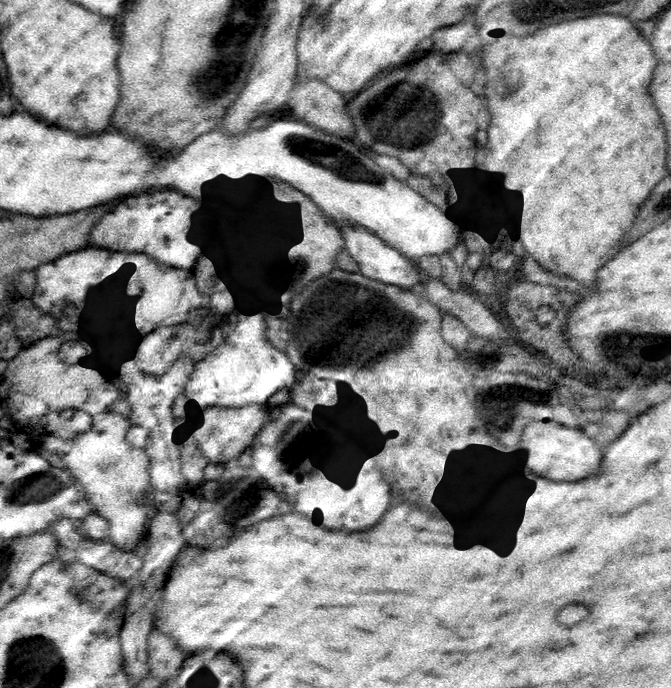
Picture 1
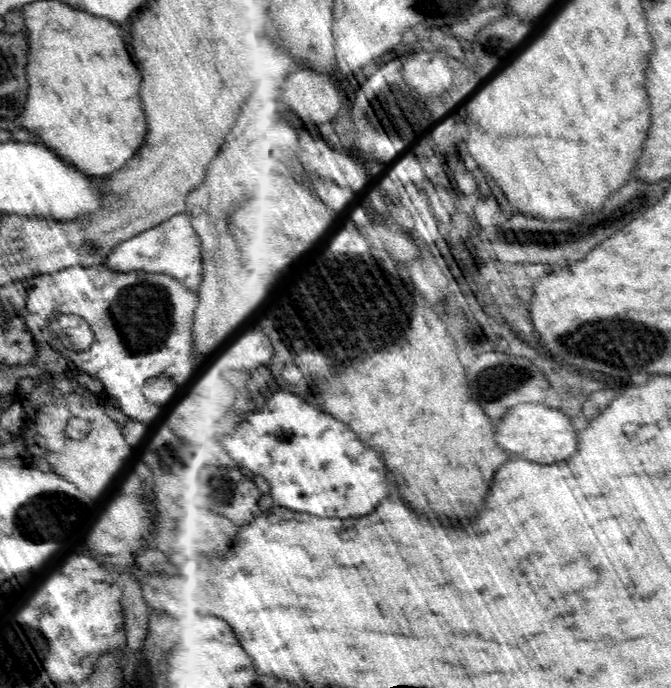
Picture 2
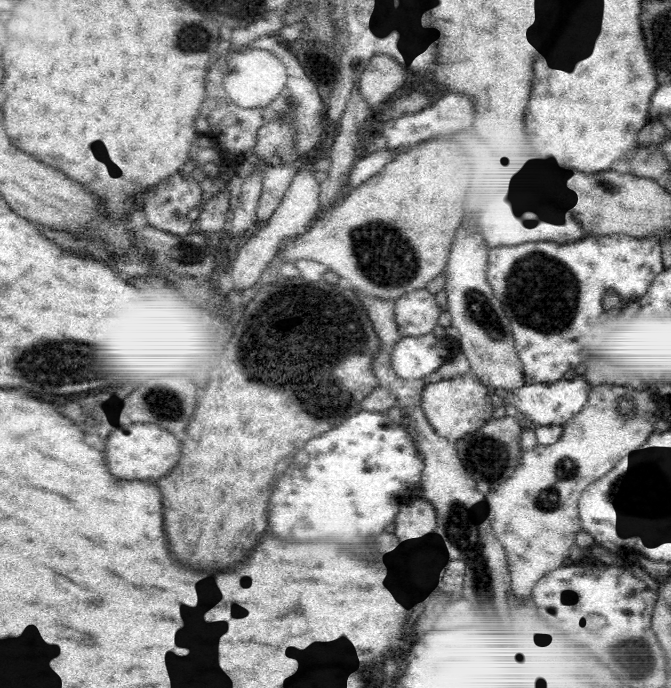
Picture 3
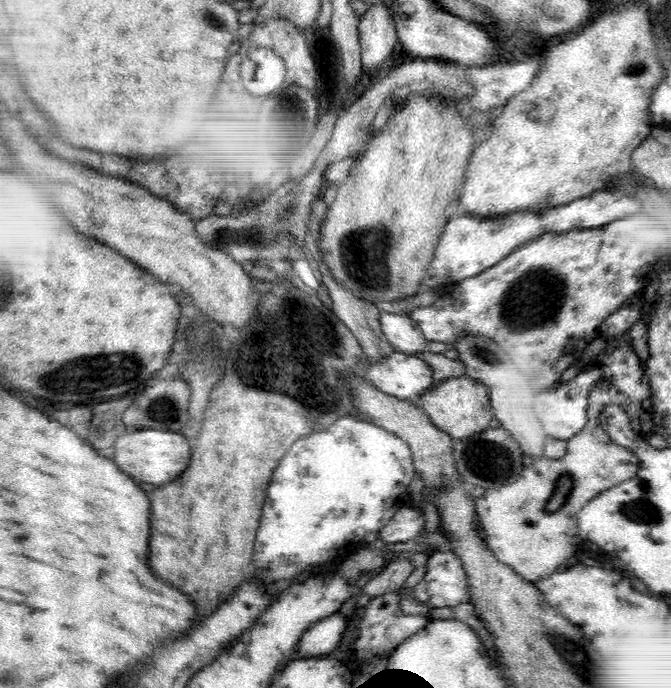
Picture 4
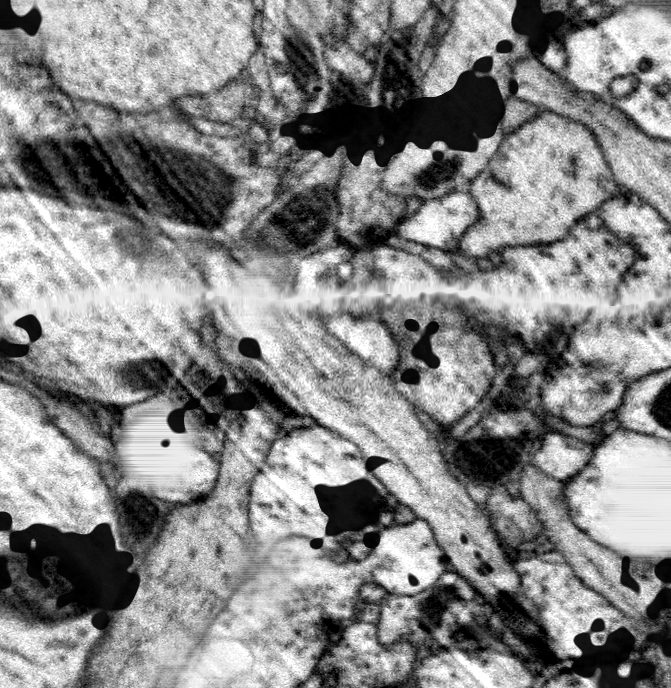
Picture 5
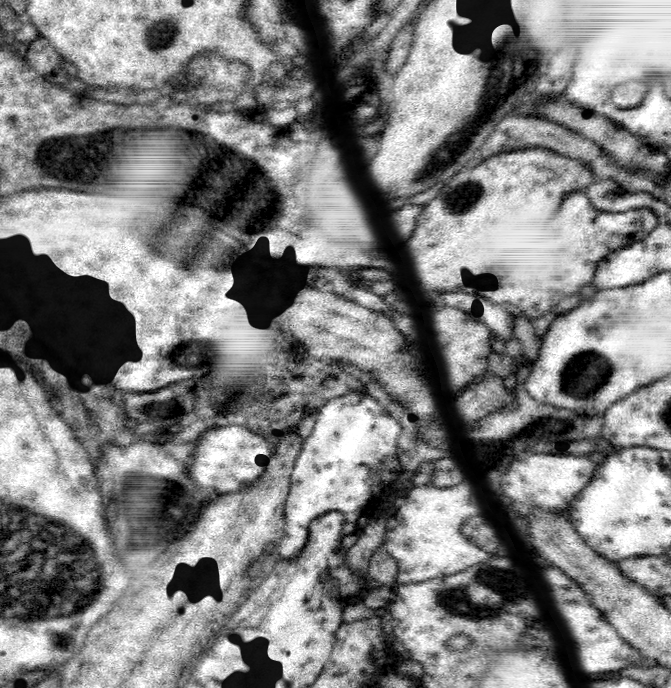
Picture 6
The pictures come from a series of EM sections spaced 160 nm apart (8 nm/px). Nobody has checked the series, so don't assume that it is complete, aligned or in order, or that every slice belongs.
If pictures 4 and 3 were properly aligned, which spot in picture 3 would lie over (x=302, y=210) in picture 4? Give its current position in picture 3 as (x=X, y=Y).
(x=311, y=212)

